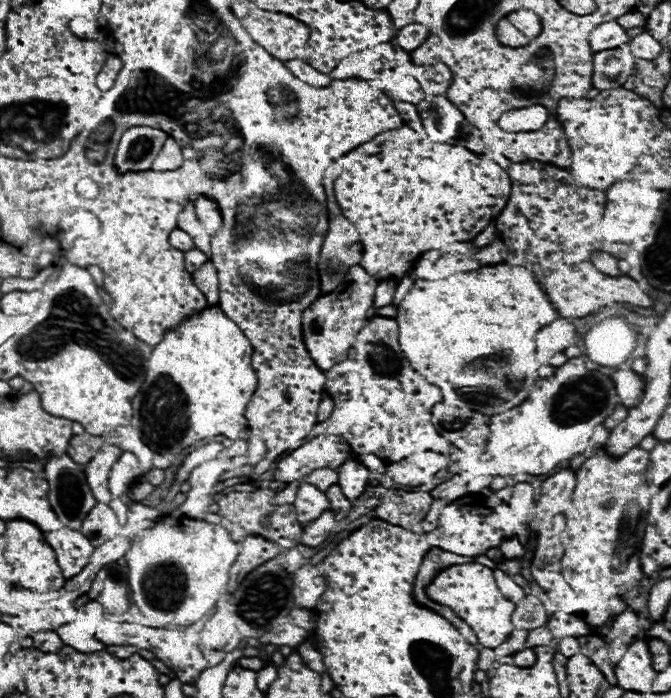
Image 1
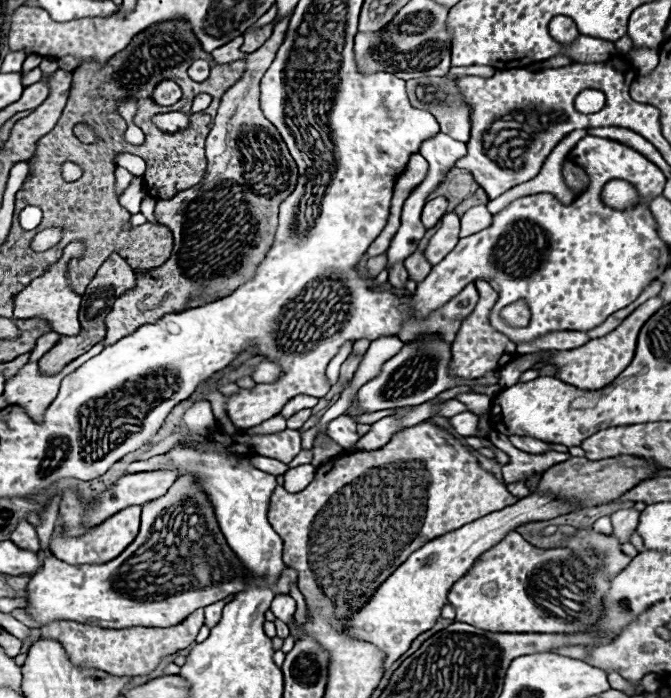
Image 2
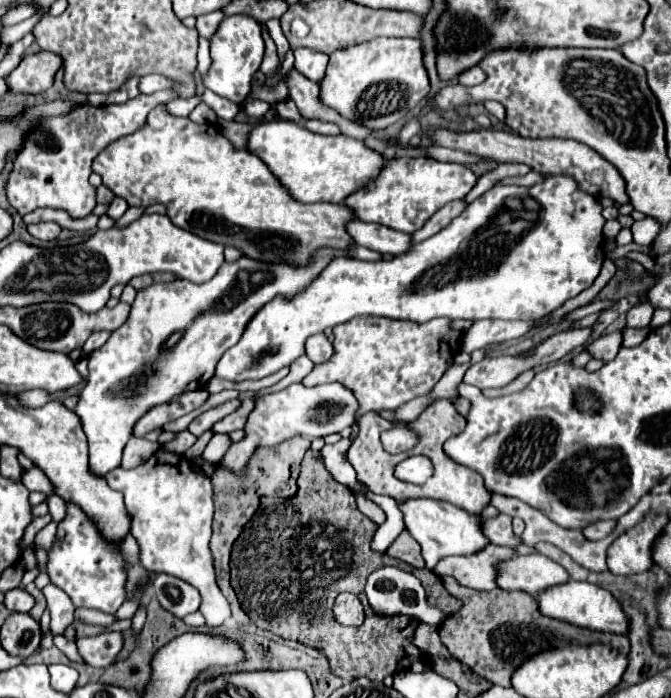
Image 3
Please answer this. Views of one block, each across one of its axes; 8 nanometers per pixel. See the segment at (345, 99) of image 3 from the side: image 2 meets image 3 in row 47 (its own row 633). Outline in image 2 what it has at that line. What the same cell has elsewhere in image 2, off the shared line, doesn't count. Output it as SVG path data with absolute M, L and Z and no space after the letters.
M530 494L512 506L482 516L480 520L464 524L458 530L426 542L422 548L412 552L412 556L376 590L370 602L358 614L354 614L350 622L350 634L382 648L386 652L386 668L390 668L390 664L398 660L422 632L436 624L442 606L448 602L448 590L470 570L476 558L480 558L488 548L498 544L518 526L550 520L562 514L570 514L572 510L574 508L570 504L560 502L554 494Z

